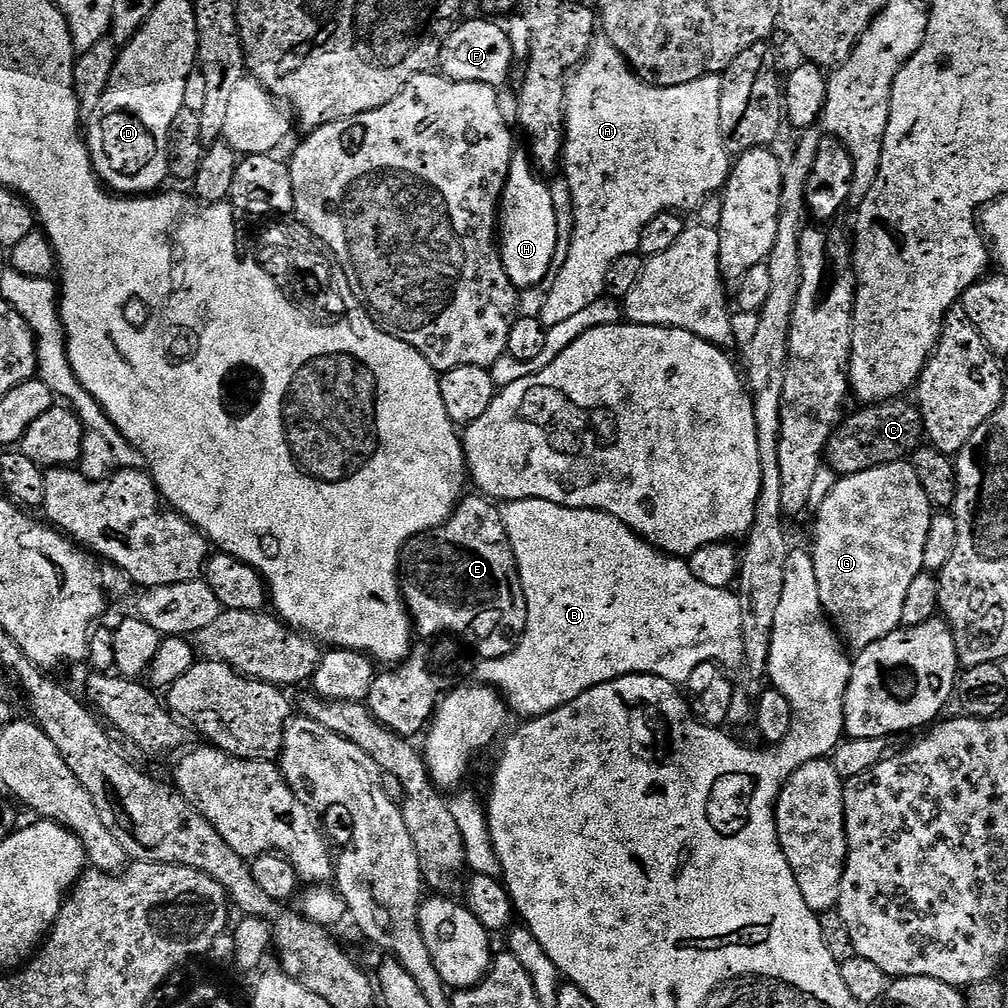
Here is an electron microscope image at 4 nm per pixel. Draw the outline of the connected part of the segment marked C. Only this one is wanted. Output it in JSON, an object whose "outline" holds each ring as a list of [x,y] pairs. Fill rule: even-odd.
{"outline":[[[897,398],[869,408],[861,409],[857,416],[849,415],[833,432],[826,453],[826,464],[836,472],[837,477],[853,476],[864,470],[877,468],[883,464],[899,464],[907,461],[925,439],[924,419],[915,403],[907,404],[907,399]]]}

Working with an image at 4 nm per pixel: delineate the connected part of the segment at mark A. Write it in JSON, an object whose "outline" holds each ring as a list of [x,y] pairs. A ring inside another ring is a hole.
{"outline":[[[600,38],[593,43],[588,51],[588,56],[569,75],[568,82],[564,86],[564,155],[562,157],[562,173],[568,179],[568,192],[572,195],[572,220],[576,225],[572,228],[572,241],[568,244],[568,253],[563,253],[562,263],[551,281],[552,289],[544,300],[544,305],[538,311],[538,319],[545,329],[553,330],[559,324],[572,320],[589,311],[597,303],[601,295],[605,295],[606,274],[614,262],[623,256],[631,256],[640,247],[640,232],[658,214],[663,212],[674,212],[677,214],[688,214],[691,208],[696,208],[707,196],[712,196],[721,191],[728,183],[730,171],[730,157],[726,146],[722,142],[720,123],[718,122],[718,106],[722,94],[722,79],[720,76],[703,76],[694,82],[688,82],[686,86],[670,86],[669,88],[657,88],[655,84],[649,84],[640,79],[635,72],[629,68],[628,63],[614,50],[614,46],[606,39]]]}

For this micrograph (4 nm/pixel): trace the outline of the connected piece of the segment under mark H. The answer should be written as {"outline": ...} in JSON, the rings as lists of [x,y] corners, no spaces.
{"outline":[[[513,151],[510,174],[500,200],[498,247],[502,266],[518,290],[532,288],[544,279],[547,281],[558,260],[556,247],[560,244],[560,220],[556,217],[556,200],[543,179],[545,177],[534,167],[527,151]]]}

